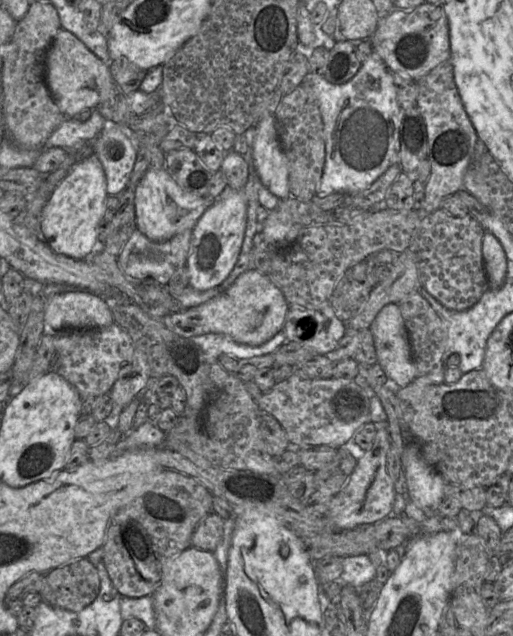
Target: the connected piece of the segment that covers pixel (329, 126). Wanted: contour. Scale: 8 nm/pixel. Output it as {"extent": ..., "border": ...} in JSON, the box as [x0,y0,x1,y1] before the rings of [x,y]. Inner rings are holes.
{"extent":[303,49,402,196],"border":[[[374,49],[348,82],[333,84],[322,75],[309,72],[303,85],[311,90],[317,99],[324,127],[325,165],[317,194],[348,193],[354,196],[369,188],[390,166],[399,164],[402,110],[397,102],[391,72]]]}

